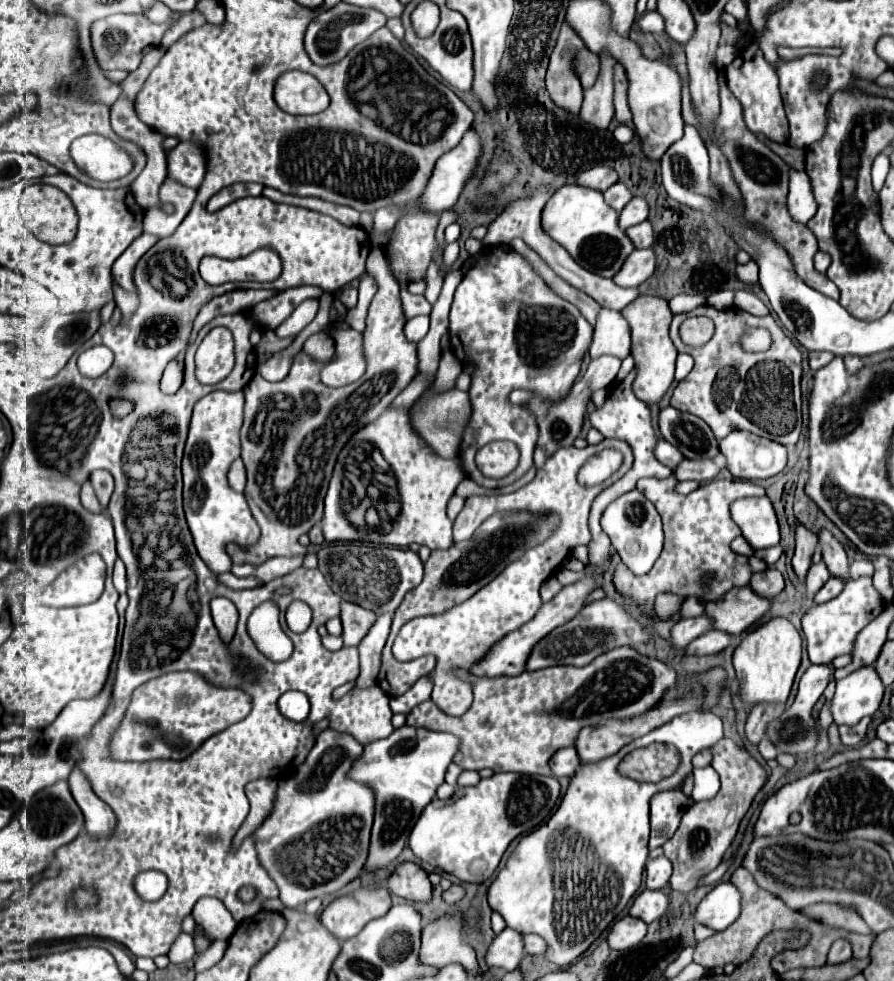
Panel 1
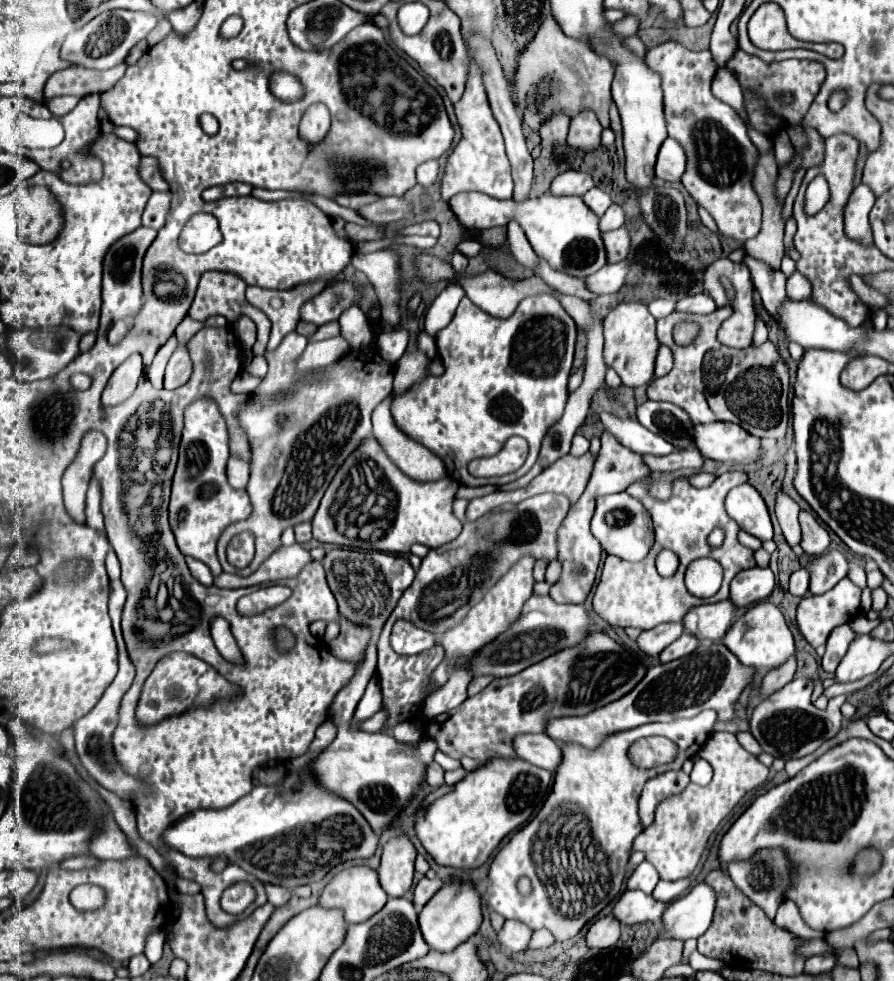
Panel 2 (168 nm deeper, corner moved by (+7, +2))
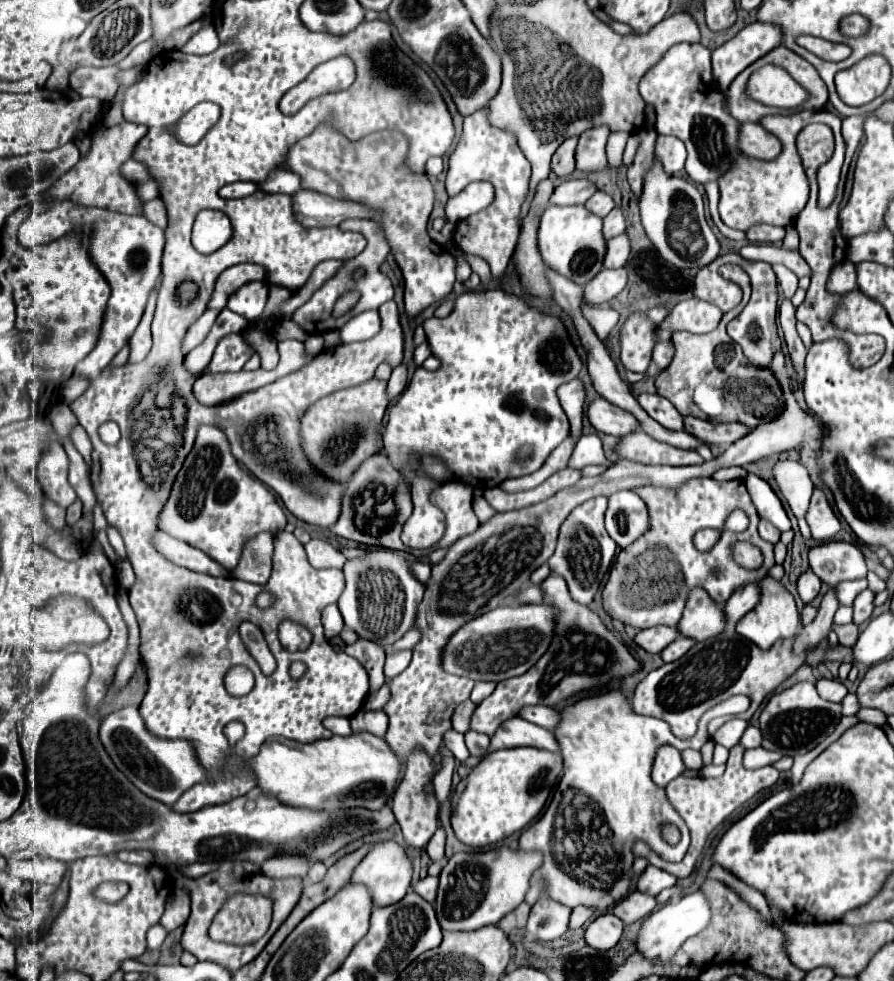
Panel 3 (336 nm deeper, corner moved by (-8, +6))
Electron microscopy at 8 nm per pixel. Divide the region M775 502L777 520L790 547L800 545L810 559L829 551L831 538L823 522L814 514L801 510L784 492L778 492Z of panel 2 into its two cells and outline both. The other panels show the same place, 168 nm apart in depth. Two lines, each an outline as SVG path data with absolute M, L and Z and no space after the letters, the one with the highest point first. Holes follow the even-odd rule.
M778 492L775 502L775 514L778 523L780 523L788 545L794 548L796 545L800 545L802 541L802 528L799 522L801 508L784 492Z
M801 510L799 514L799 522L802 528L802 547L804 553L810 559L821 557L829 551L831 538L827 531L827 526L823 522L818 521L814 514Z

